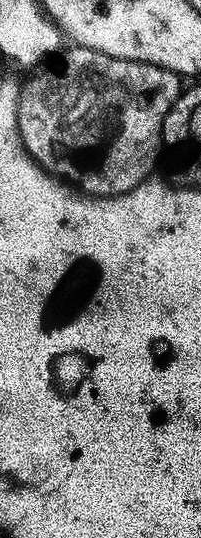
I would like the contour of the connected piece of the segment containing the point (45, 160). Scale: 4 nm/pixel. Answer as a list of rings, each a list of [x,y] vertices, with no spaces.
[[[72,46],[66,55],[66,60],[59,65],[58,71],[42,71],[34,75],[22,87],[22,92],[16,96],[16,118],[20,137],[24,141],[26,151],[51,175],[75,188],[81,189],[90,197],[120,197],[126,191],[132,190],[136,185],[147,182],[151,178],[150,170],[158,159],[158,150],[163,150],[162,126],[172,109],[172,105],[178,100],[184,90],[184,83],[175,71],[169,71],[163,67],[157,67],[151,63],[141,63],[135,59],[121,59],[94,51],[90,47]]]

